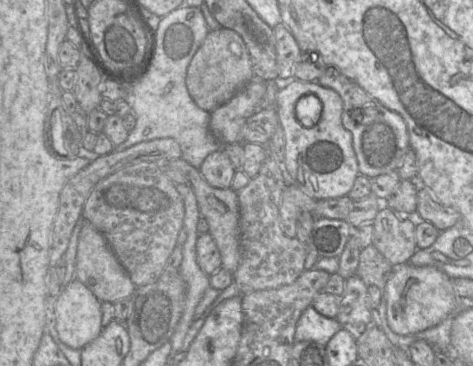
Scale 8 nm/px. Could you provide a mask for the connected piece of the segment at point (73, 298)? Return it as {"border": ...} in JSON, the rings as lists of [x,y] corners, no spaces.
{"border":[[[78,279],[59,295],[54,316],[60,340],[76,350],[96,339],[103,328],[101,301]]]}

